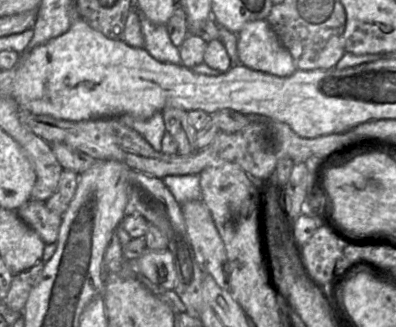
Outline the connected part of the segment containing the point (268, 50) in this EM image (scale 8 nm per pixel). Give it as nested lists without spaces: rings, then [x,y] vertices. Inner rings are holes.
[[[267,20],[247,22],[237,34],[239,63],[278,77],[292,75],[297,67]]]

